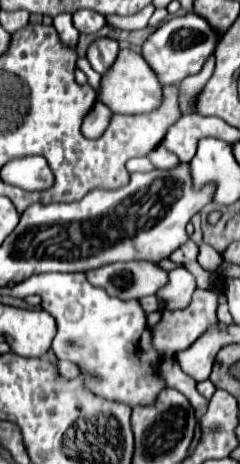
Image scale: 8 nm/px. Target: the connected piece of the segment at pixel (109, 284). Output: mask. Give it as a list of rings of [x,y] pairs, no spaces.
[[[114,262],[88,270],[86,278],[92,286],[104,288],[110,296],[132,300],[156,294],[156,290],[166,284],[168,274],[154,262]]]

